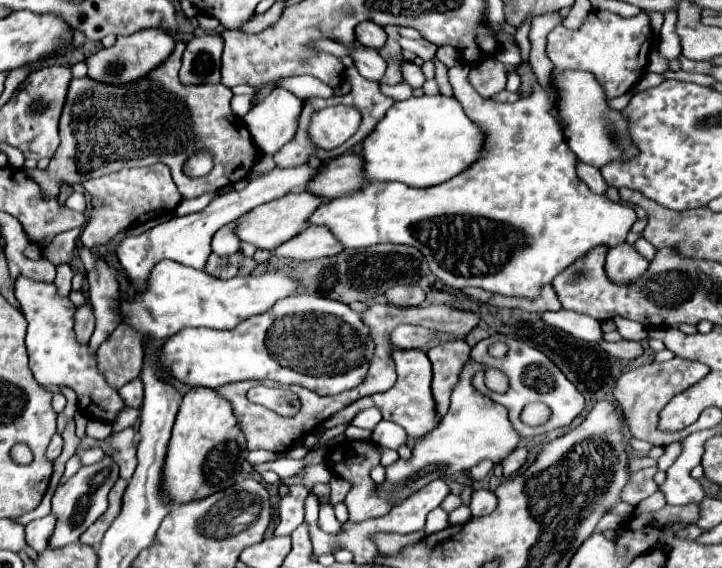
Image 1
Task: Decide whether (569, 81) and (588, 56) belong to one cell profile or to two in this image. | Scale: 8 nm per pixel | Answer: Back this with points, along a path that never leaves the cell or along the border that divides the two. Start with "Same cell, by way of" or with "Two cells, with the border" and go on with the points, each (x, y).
Two cells, with the border (554, 73), (574, 70), (594, 74), (608, 101)

